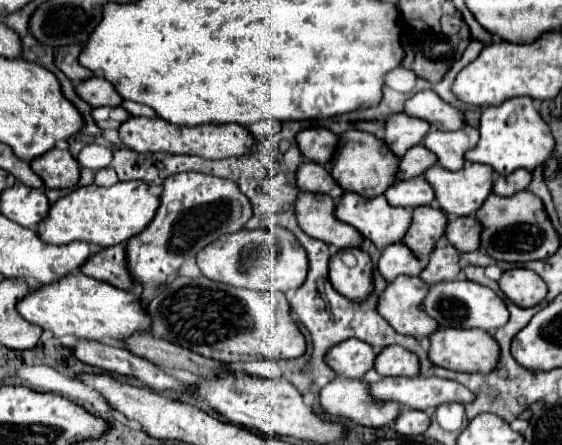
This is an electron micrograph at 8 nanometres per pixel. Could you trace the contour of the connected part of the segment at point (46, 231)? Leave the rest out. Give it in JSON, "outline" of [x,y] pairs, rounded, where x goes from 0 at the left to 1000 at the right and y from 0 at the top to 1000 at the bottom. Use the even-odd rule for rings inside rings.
{"outline":[[[224,407],[199,420],[139,420],[125,438],[103,447],[85,488],[68,506],[68,528],[82,546],[117,551],[125,542],[153,542],[167,555],[199,555],[224,546],[231,533],[246,528],[267,497],[285,461],[285,443],[263,429],[260,407]]]}

